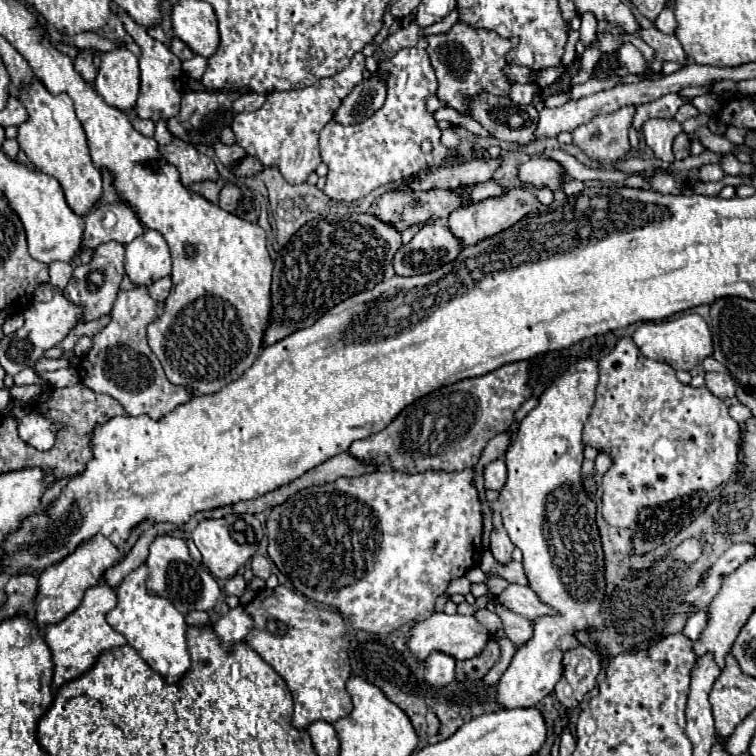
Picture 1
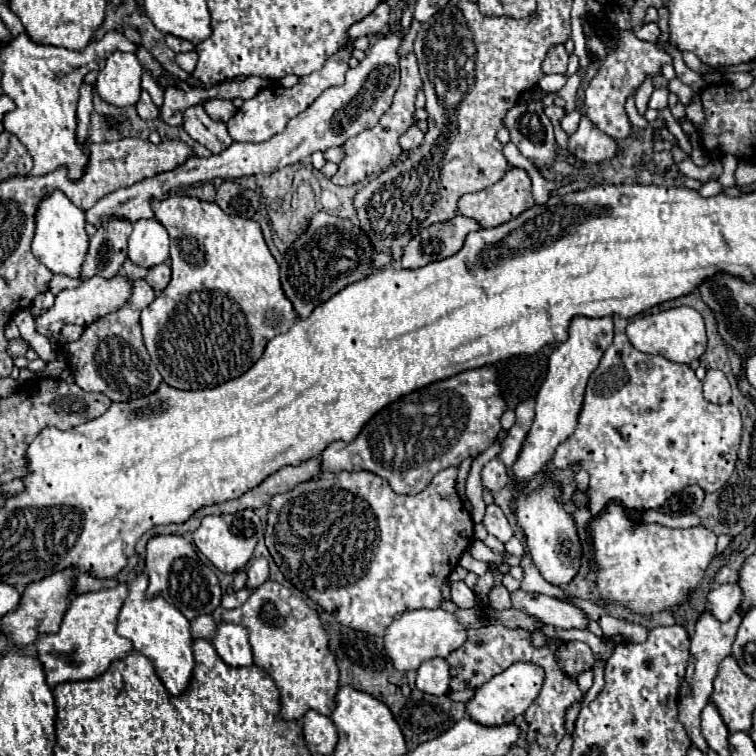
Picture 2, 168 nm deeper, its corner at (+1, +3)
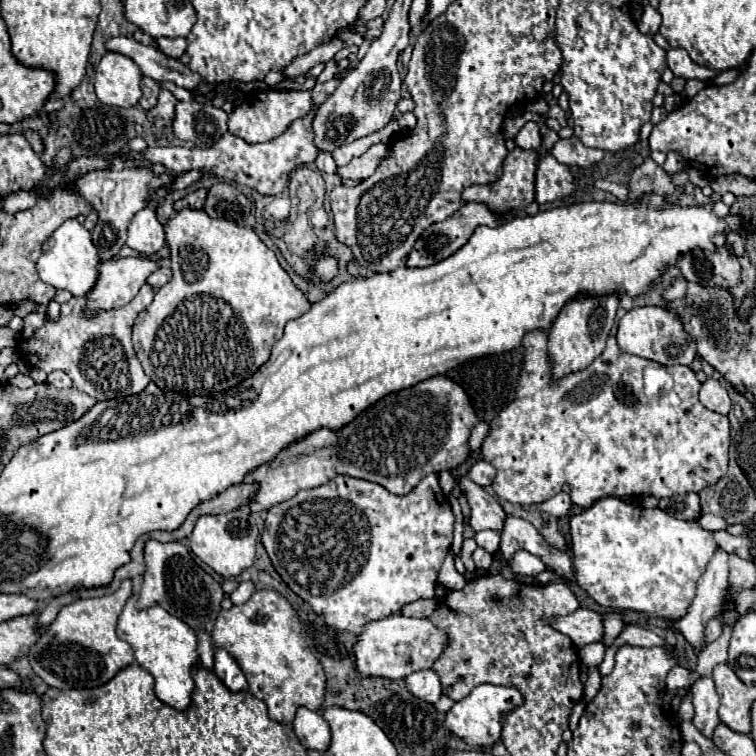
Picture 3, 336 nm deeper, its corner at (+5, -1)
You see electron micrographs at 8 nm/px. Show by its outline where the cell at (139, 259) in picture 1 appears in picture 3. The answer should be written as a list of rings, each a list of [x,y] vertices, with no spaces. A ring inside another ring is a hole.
[[[143,208],[137,212],[129,224],[127,246],[139,252],[139,256],[153,256],[165,244],[163,224],[157,220],[153,208]]]

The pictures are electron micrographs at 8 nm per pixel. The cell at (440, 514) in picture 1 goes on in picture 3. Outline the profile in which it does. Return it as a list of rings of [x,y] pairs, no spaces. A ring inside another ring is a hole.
[[[335,476],[325,486],[301,490],[291,500],[267,510],[263,546],[285,584],[303,598],[315,614],[339,630],[361,634],[373,620],[399,614],[409,602],[435,596],[439,568],[451,548],[455,516],[439,486],[439,476],[425,476],[407,496],[389,494],[383,486],[351,476]]]

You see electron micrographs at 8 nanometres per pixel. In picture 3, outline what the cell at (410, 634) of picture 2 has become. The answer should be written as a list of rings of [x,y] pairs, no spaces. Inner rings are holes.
[[[393,614],[385,620],[369,622],[369,626],[357,636],[357,670],[361,670],[365,676],[379,676],[389,680],[407,678],[417,670],[431,668],[445,652],[447,640],[447,632],[437,628],[429,618],[407,618],[403,614]]]

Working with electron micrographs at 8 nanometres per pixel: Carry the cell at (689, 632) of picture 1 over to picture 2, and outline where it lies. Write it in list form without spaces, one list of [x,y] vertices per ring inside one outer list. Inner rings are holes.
[[[737,582],[723,584],[709,592],[707,610],[711,610],[719,622],[727,622],[731,618],[731,614],[735,612],[735,608],[741,604],[741,600],[743,600],[743,590]]]

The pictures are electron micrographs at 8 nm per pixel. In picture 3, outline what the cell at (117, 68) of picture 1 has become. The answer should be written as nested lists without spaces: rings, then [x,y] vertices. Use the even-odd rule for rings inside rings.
[[[107,52],[95,68],[95,94],[101,102],[119,108],[131,108],[141,98],[139,66],[117,52]]]

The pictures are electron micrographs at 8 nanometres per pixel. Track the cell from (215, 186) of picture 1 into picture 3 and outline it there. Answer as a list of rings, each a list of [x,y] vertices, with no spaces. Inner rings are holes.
[[[199,188],[199,190],[187,194],[185,198],[181,198],[179,202],[175,202],[175,210],[177,210],[177,208],[183,208],[183,206],[189,206],[189,208],[197,208],[197,210],[201,210],[203,204],[205,204],[205,196],[207,196],[207,190],[205,190],[205,188]]]

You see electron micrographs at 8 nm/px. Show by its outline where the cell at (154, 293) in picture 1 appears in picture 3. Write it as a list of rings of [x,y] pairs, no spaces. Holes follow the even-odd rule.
[[[167,264],[161,266],[161,268],[157,268],[157,270],[147,278],[149,286],[153,286],[155,290],[159,290],[161,286],[165,286],[169,280],[171,280],[171,268],[169,268]]]

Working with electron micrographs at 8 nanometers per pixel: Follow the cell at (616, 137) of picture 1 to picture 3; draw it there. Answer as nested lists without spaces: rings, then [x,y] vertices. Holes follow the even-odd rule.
[[[571,136],[571,138],[567,138],[567,140],[559,140],[559,142],[551,148],[551,154],[553,154],[561,164],[581,166],[581,168],[593,166],[593,164],[597,164],[597,162],[603,158],[603,150],[587,148],[577,136]]]

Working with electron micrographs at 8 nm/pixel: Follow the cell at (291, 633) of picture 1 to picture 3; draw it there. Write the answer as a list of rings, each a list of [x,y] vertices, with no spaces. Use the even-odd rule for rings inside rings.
[[[257,590],[245,604],[233,606],[231,610],[221,610],[215,620],[215,628],[211,632],[213,646],[221,646],[229,654],[233,654],[233,658],[239,662],[241,670],[247,676],[249,692],[267,704],[269,718],[279,724],[293,722],[299,706],[305,706],[309,710],[321,710],[325,698],[325,686],[327,686],[325,672],[321,668],[321,662],[313,656],[301,634],[303,634],[301,620],[295,608],[287,598],[283,598],[275,590]]]

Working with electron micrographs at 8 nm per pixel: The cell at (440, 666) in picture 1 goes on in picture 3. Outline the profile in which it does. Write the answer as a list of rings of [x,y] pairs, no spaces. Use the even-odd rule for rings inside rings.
[[[419,670],[419,672],[413,672],[411,676],[405,678],[407,682],[407,688],[413,696],[425,700],[425,702],[431,702],[435,704],[441,696],[441,682],[439,682],[439,676],[435,670]]]

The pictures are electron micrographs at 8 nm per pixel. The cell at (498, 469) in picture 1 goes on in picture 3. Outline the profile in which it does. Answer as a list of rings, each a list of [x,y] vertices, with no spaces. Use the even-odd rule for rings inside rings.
[[[479,460],[479,462],[467,472],[467,476],[469,476],[475,484],[479,484],[479,486],[483,486],[483,488],[487,488],[487,486],[493,484],[495,474],[497,474],[495,466],[489,464],[489,462],[485,462],[485,460]]]

